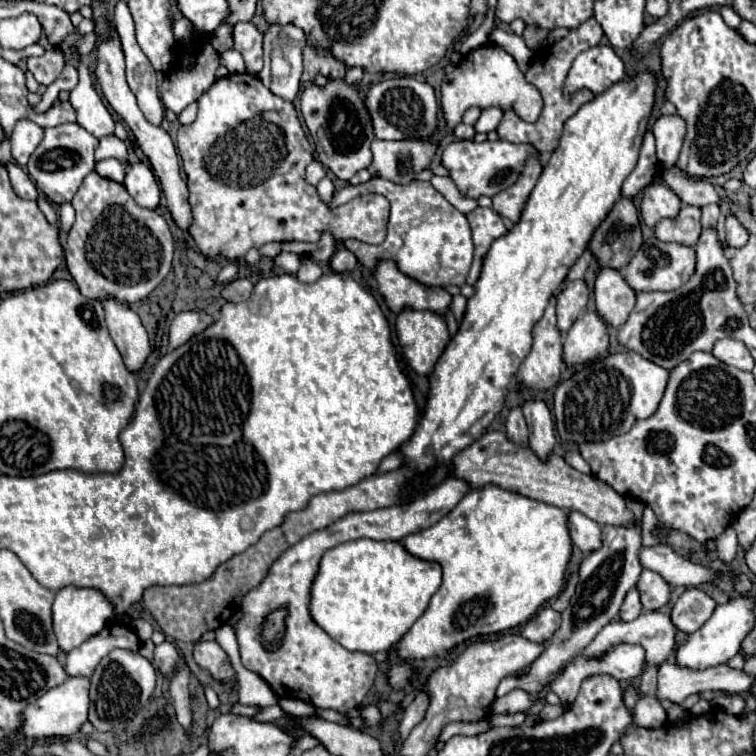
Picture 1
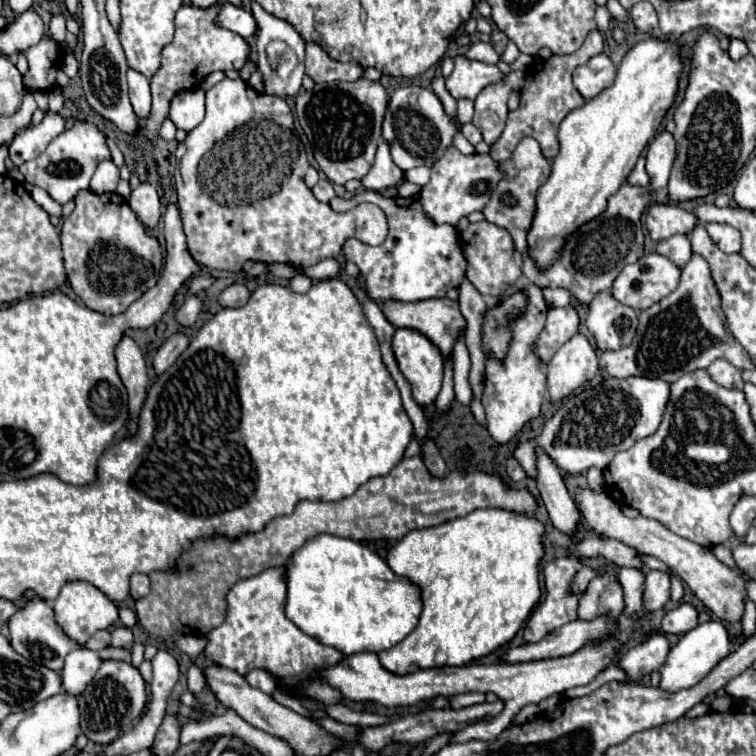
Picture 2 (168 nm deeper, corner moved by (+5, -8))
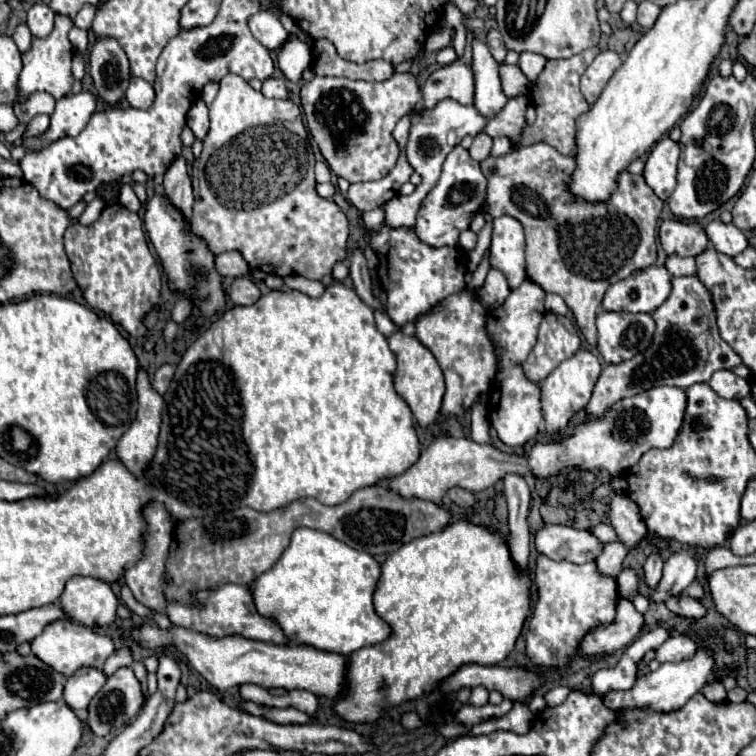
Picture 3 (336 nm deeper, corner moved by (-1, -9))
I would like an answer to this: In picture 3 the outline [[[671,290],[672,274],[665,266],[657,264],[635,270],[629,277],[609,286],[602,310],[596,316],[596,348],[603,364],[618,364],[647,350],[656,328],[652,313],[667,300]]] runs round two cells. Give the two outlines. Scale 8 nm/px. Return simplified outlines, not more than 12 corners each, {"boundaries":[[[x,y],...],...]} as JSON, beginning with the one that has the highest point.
{"boundaries":[[[653,264],[611,284],[602,309],[652,314],[672,274]],[[600,310],[603,364],[645,352],[652,314]]]}

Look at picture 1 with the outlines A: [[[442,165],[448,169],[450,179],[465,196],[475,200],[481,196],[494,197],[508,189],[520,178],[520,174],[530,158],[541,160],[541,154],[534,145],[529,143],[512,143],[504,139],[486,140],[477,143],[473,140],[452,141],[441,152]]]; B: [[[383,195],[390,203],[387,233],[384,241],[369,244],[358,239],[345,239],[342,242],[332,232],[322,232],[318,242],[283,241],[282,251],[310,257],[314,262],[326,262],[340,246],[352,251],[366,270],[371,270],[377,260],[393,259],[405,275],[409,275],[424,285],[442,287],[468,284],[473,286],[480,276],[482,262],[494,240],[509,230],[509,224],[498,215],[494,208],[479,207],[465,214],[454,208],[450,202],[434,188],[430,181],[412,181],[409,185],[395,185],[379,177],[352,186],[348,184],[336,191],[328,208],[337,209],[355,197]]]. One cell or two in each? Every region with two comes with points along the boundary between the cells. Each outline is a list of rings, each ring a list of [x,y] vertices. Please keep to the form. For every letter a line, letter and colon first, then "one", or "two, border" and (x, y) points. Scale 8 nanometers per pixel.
A: one
B: two, border (466, 214), (465, 216), (471, 229), (473, 248), (465, 283)

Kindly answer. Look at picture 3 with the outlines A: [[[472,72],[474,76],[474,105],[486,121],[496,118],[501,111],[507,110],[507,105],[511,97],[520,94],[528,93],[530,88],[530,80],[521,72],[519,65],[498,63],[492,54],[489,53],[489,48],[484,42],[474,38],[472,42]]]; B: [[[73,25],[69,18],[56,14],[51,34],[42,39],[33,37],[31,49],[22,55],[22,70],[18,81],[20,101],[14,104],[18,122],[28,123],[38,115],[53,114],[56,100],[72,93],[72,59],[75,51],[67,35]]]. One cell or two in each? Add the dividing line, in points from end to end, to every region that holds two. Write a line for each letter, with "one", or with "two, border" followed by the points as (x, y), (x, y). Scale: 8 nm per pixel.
A: two, border (498, 63), (497, 69), (501, 88), (509, 98)
B: two, border (56, 99), (47, 91), (34, 91), (20, 101)

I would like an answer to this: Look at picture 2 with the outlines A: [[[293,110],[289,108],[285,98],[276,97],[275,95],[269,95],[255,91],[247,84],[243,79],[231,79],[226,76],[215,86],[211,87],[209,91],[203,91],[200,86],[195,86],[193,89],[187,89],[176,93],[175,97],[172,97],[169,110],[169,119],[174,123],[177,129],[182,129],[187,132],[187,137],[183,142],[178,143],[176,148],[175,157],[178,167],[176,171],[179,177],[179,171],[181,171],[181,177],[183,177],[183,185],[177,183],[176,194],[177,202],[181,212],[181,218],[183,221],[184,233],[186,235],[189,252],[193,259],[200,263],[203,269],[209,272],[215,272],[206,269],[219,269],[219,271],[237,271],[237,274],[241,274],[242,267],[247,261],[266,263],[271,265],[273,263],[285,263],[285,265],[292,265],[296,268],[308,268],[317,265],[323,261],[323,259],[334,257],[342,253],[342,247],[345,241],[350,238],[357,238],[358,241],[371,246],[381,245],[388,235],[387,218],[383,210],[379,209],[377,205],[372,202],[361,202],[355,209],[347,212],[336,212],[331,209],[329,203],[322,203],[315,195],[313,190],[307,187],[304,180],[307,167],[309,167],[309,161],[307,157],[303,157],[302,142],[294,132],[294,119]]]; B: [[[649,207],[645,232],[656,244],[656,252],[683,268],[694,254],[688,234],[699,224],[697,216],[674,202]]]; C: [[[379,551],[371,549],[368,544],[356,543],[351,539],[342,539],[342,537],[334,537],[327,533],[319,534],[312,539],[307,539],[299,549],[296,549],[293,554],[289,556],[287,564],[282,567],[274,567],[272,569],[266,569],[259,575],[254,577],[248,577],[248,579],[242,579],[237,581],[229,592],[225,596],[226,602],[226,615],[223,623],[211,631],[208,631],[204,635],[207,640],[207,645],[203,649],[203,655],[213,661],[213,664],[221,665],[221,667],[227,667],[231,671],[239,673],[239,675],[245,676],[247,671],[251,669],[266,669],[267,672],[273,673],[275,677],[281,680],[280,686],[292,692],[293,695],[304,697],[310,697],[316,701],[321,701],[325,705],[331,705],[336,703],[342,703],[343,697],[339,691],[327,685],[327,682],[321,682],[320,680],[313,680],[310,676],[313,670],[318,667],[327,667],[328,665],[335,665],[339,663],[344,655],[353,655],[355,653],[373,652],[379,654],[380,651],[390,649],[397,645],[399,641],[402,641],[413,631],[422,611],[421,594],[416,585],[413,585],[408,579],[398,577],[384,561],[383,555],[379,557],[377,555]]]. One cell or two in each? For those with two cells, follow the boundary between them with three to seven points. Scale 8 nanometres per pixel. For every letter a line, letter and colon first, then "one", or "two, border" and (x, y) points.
A: two, border (206, 91), (204, 116), (187, 132)
B: two, border (687, 235), (682, 233), (672, 234), (656, 244)
C: two, border (284, 566), (283, 574), (286, 587), (284, 614), (306, 634), (336, 648), (343, 655)

